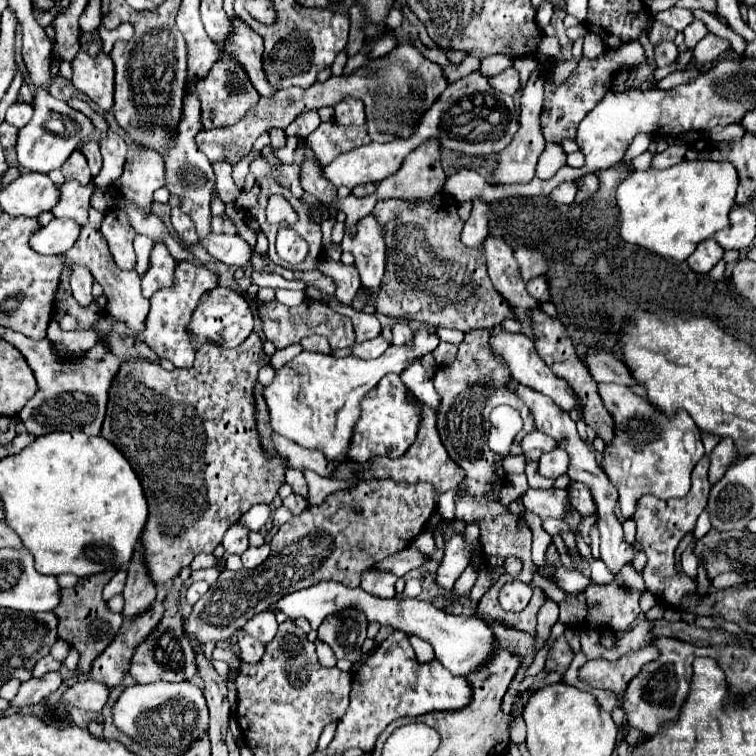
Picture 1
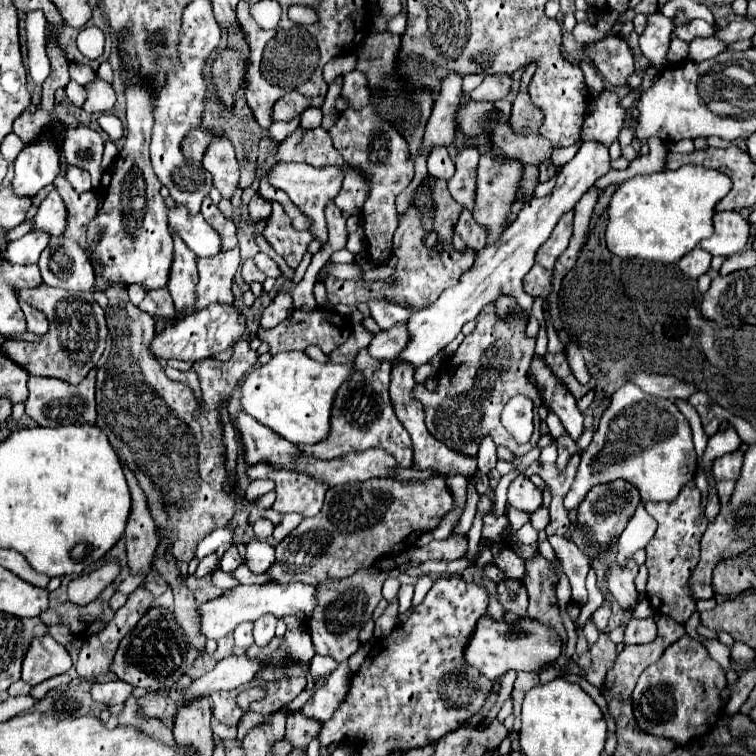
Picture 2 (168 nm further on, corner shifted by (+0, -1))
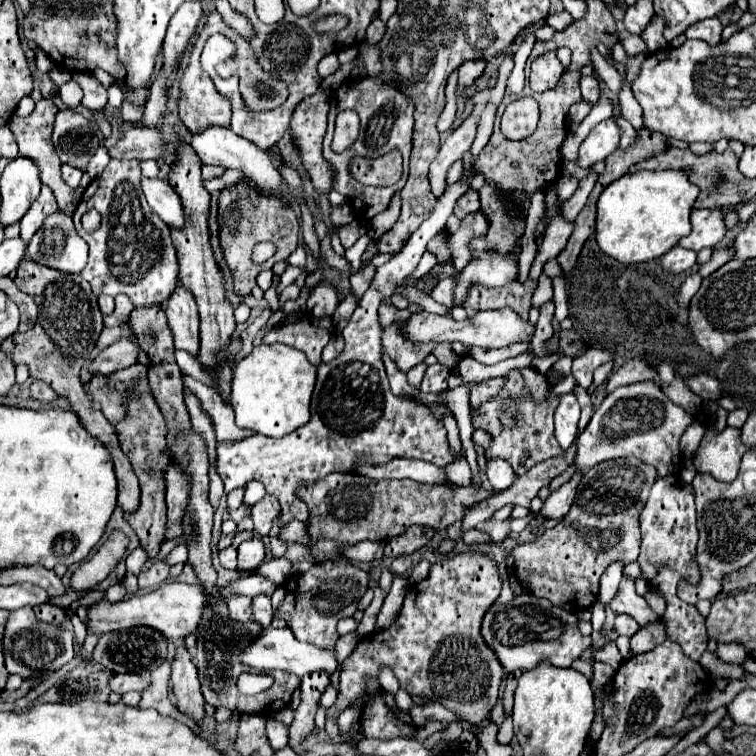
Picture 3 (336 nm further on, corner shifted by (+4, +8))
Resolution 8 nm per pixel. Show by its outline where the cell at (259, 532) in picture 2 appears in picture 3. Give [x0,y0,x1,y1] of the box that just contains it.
[251,495,279,537]

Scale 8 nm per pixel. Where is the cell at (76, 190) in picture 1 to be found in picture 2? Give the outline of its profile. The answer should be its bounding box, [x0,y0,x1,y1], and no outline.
[33,190,67,236]

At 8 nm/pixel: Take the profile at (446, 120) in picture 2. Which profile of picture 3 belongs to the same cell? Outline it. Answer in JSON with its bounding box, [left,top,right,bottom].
[457,61,487,95]

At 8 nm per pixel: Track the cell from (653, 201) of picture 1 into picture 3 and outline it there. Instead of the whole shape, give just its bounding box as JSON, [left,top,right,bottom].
[595,169,699,271]

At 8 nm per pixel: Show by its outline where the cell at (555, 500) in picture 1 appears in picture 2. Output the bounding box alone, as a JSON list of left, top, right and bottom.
[507,476,541,512]

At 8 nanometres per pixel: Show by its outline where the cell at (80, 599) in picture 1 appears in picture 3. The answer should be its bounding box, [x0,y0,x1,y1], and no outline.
[49,577,81,607]

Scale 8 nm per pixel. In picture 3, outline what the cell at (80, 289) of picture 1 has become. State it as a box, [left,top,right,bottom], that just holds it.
[27,213,87,273]

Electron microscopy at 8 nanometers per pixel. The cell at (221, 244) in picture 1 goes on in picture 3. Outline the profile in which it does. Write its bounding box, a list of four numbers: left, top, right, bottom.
[143,179,185,229]

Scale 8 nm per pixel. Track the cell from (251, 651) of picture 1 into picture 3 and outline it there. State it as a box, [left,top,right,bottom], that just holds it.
[227,597,251,623]

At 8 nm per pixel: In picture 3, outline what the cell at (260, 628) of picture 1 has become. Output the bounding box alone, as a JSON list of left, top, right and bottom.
[253,595,273,629]

